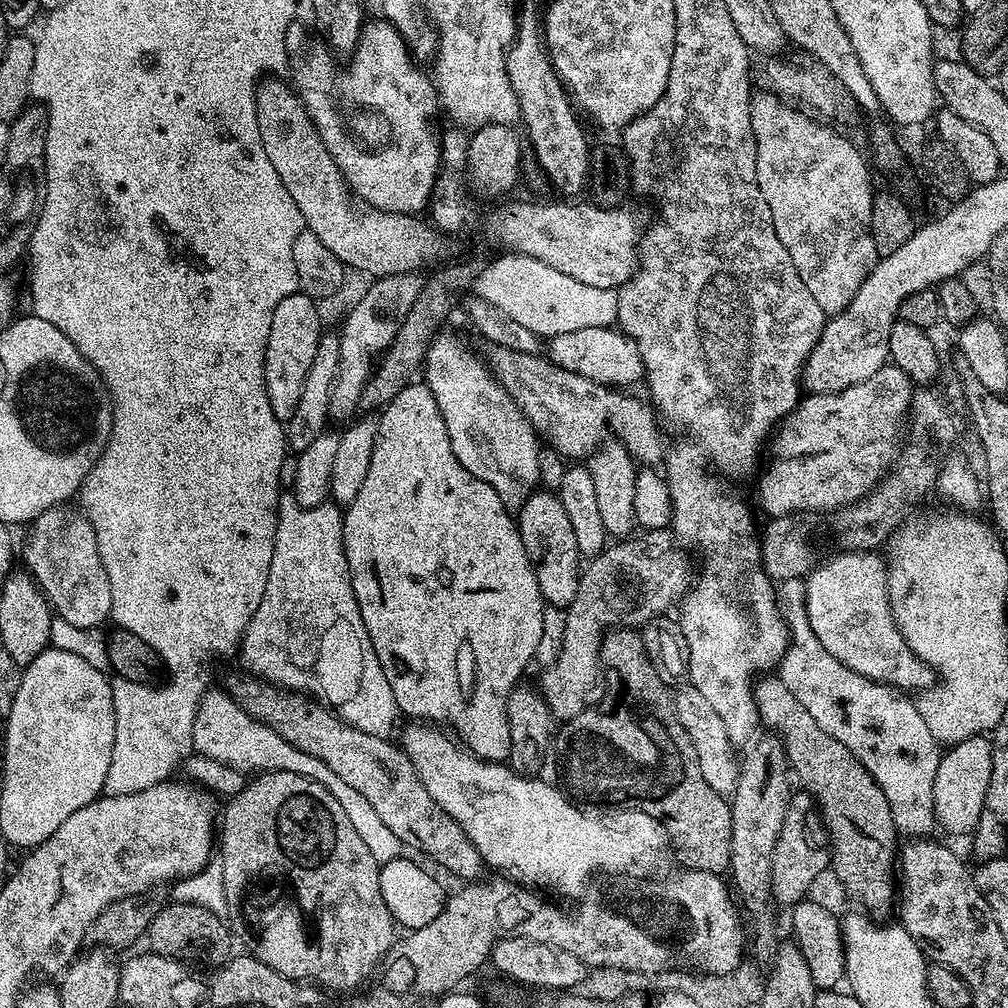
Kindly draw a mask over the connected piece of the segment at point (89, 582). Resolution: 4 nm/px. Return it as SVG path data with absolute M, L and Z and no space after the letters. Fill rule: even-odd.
M57 506L31 521L28 530L24 540L25 565L48 597L53 613L73 626L99 629L103 620L112 615L110 578L106 578L106 566L102 566L88 517L79 507Z

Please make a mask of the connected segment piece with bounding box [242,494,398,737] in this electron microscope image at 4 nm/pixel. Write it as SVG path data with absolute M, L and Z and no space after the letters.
M282 494L278 498L270 578L266 578L266 594L262 594L262 602L258 602L258 610L254 610L254 618L250 618L250 626L244 631L243 652L244 664L253 677L292 694L311 694L319 698L341 720L366 734L389 735L388 731L398 717L394 690L390 690L390 682L386 682L386 674L382 674L378 654L374 654L370 634L354 598L344 553L344 518L335 503L301 508L292 494Z

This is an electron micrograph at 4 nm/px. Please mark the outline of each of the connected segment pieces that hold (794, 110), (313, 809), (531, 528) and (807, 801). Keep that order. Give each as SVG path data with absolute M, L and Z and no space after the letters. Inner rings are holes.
M771 90L764 91L757 91L752 97L752 125L754 126L754 138L756 139L758 186L762 190L762 198L766 198L766 206L770 206L770 218L774 222L774 230L778 234L778 239L782 242L782 246L786 246L786 250L790 254L790 258L794 262L802 282L806 282L806 290L810 290L810 294L814 294L814 302L818 302L818 306L822 306L825 317L831 318L837 316L852 301L854 294L858 294L862 282L866 282L870 270L878 259L874 238L872 237L872 227L870 226L872 198L874 195L872 172L868 169L868 164L864 161L863 154L842 133L835 132L831 123L825 122L823 119L785 102Z
M262 772L253 775L237 796L231 797L225 804L228 805L224 808L224 825L221 828L219 825L218 828L218 859L222 866L222 886L226 890L226 923L231 935L248 947L245 949L254 959L270 966L270 970L276 970L286 978L311 982L321 989L329 988L332 992L351 993L356 990L351 988L358 987L375 970L376 963L384 955L383 960L389 955L388 947L392 944L394 921L379 890L381 865L374 858L374 854L366 850L366 842L358 838L358 830L354 830L354 822L346 818L346 810L342 810L338 798L334 798L334 794L326 790L326 786L308 776L293 772Z
M537 490L533 492L530 499L518 510L518 527L522 546L526 546L526 554L530 558L533 568L536 570L540 593L545 601L550 602L551 607L567 609L570 601L576 597L576 581L582 568L578 561L578 553L575 544L573 527L570 526L569 515L555 491Z
M800 790L798 794L789 795L786 806L786 818L782 822L782 830L778 834L778 842L774 846L772 859L772 894L785 906L797 904L805 899L808 892L816 884L816 879L825 871L829 871L832 862L832 845L828 827L820 817L816 801L807 792Z

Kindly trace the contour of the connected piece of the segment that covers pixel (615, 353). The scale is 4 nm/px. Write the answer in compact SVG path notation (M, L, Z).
M615 327L570 330L568 334L558 334L547 341L546 354L558 367L582 374L582 378L590 378L599 384L628 386L624 384L636 384L639 380L641 383L645 379L638 346Z

